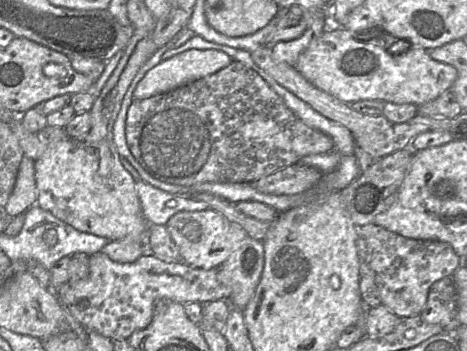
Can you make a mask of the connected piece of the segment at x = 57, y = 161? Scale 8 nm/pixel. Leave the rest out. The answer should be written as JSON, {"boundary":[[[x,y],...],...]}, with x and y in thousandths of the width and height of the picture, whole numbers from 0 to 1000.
{"boundary":[[[285,85],[263,162],[193,316],[197,339],[193,376],[178,393],[150,393],[109,413],[94,442],[75,459],[79,584],[171,661],[225,675],[236,687],[255,687],[274,670],[308,675],[315,667],[319,638],[304,607],[291,519],[257,462],[257,442],[244,407],[242,365],[268,268],[289,214],[336,142],[325,114],[325,91]]]}

